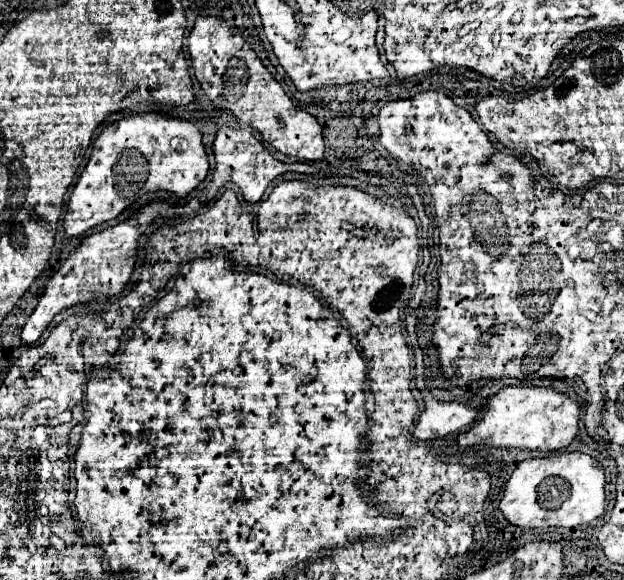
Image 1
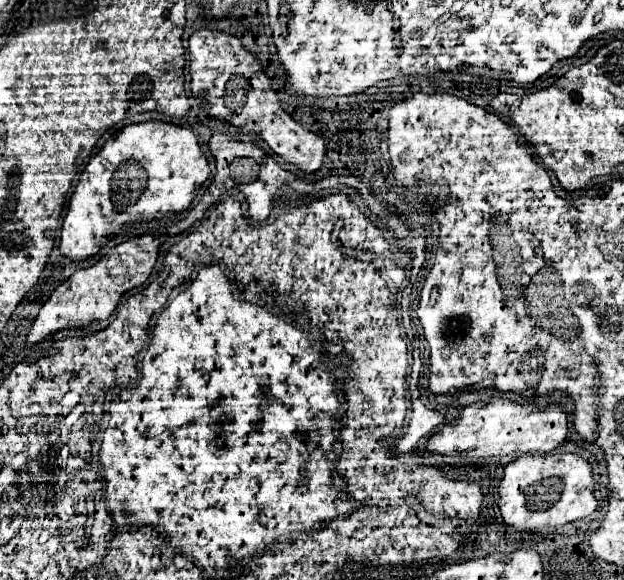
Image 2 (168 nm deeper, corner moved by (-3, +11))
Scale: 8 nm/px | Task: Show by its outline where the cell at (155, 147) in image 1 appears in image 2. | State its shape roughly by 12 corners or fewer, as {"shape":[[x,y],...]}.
{"shape":[[123,126],[81,172],[61,254],[185,210],[209,174],[191,128]]}

